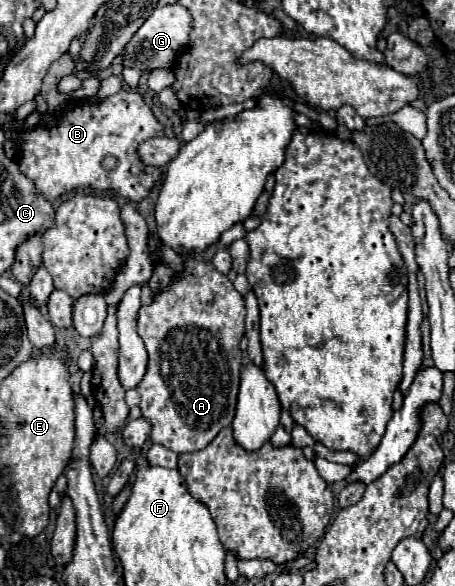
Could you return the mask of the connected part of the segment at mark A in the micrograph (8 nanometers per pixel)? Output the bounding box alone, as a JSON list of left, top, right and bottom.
[138,258,244,454]

